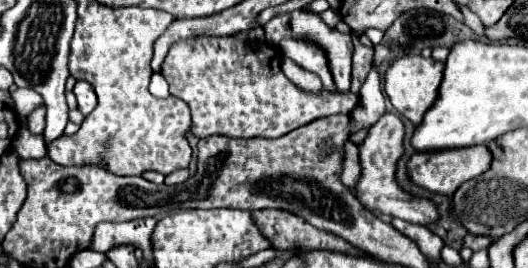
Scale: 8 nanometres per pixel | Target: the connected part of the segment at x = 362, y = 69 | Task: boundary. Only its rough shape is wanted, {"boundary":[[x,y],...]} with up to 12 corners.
{"boundary":[[354,39],[352,85],[358,93],[372,69],[372,51]]}

